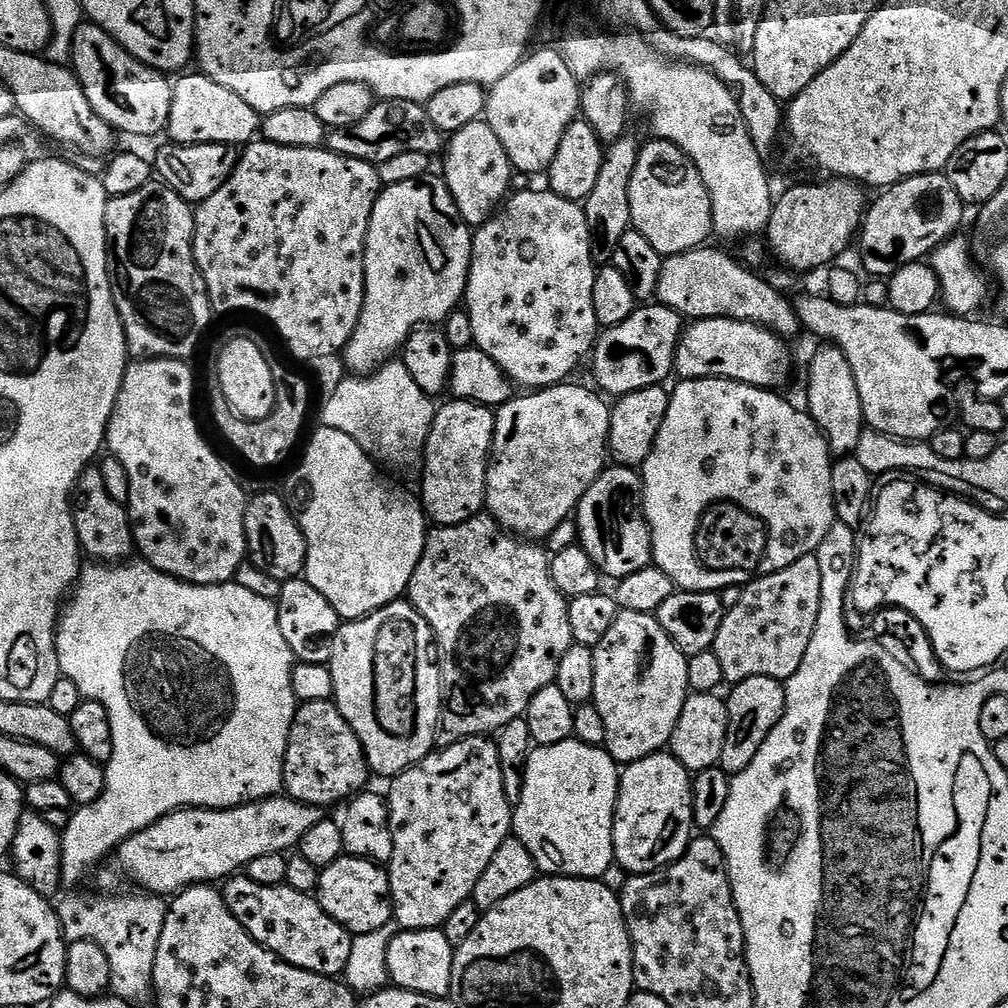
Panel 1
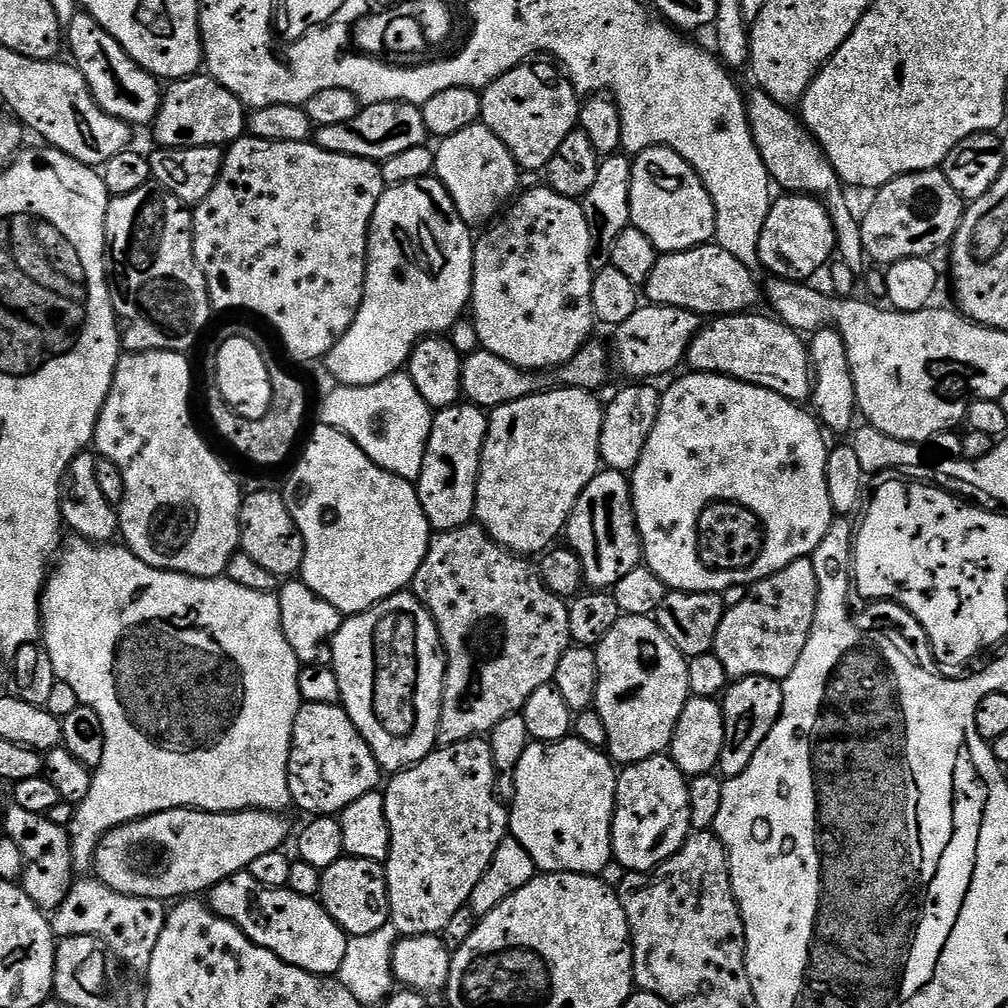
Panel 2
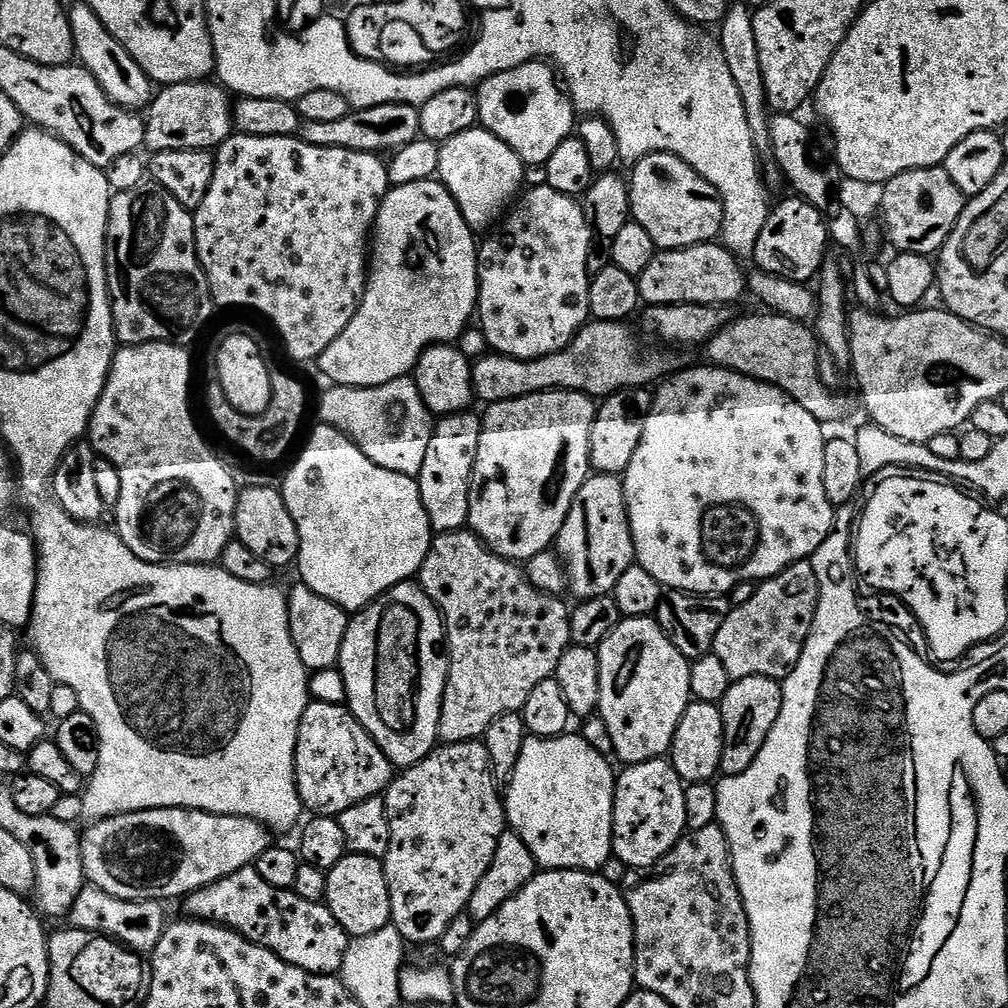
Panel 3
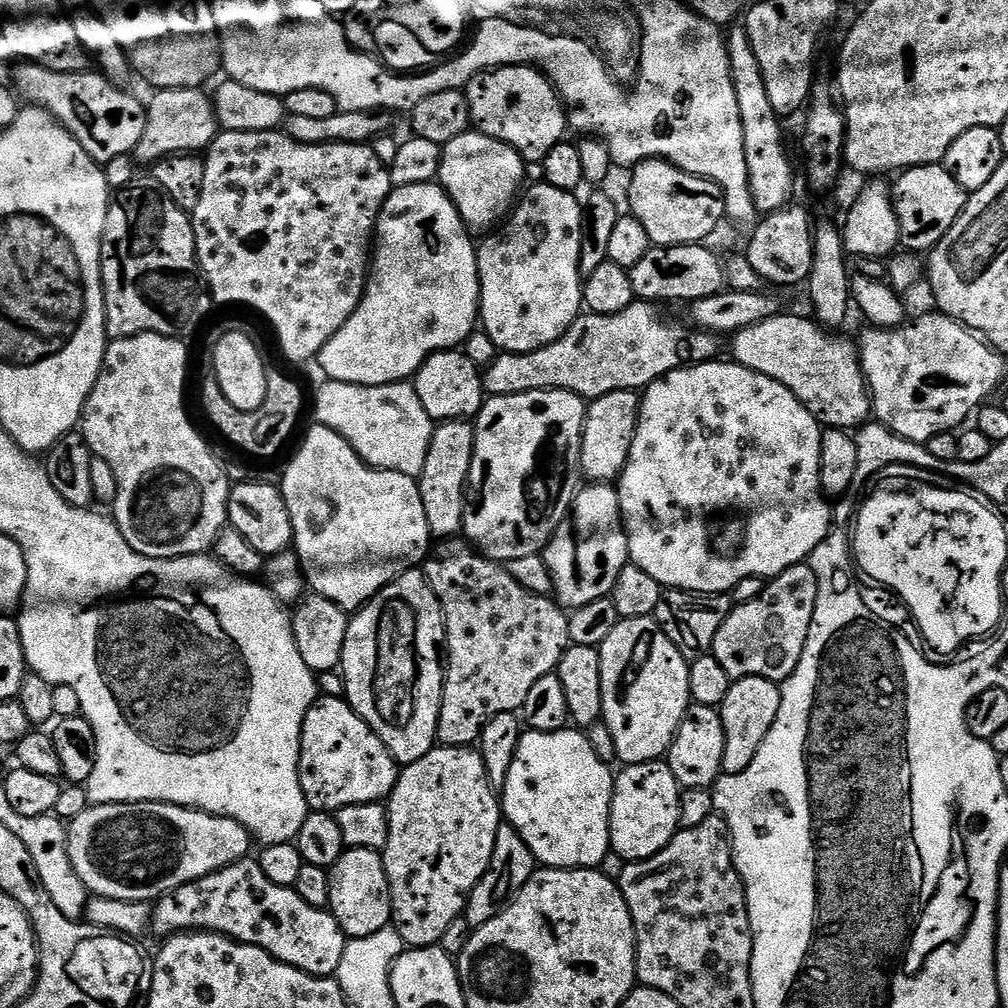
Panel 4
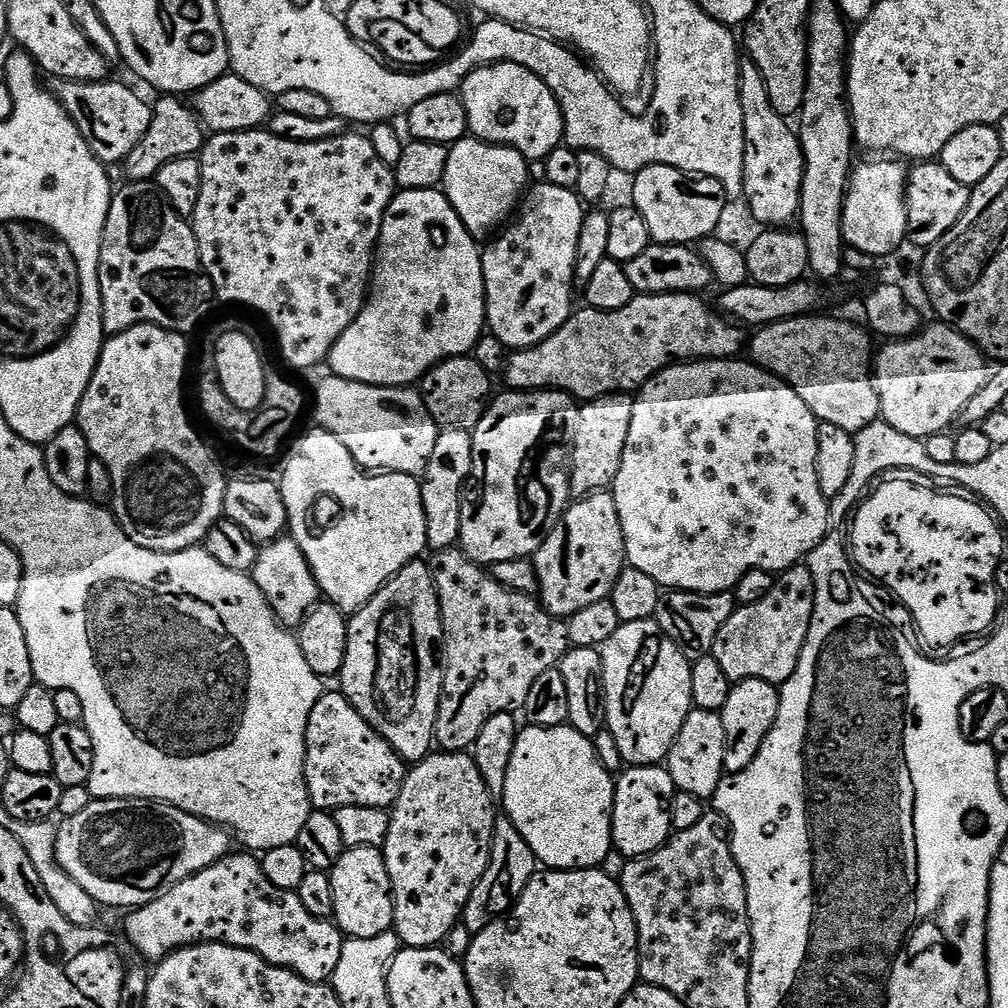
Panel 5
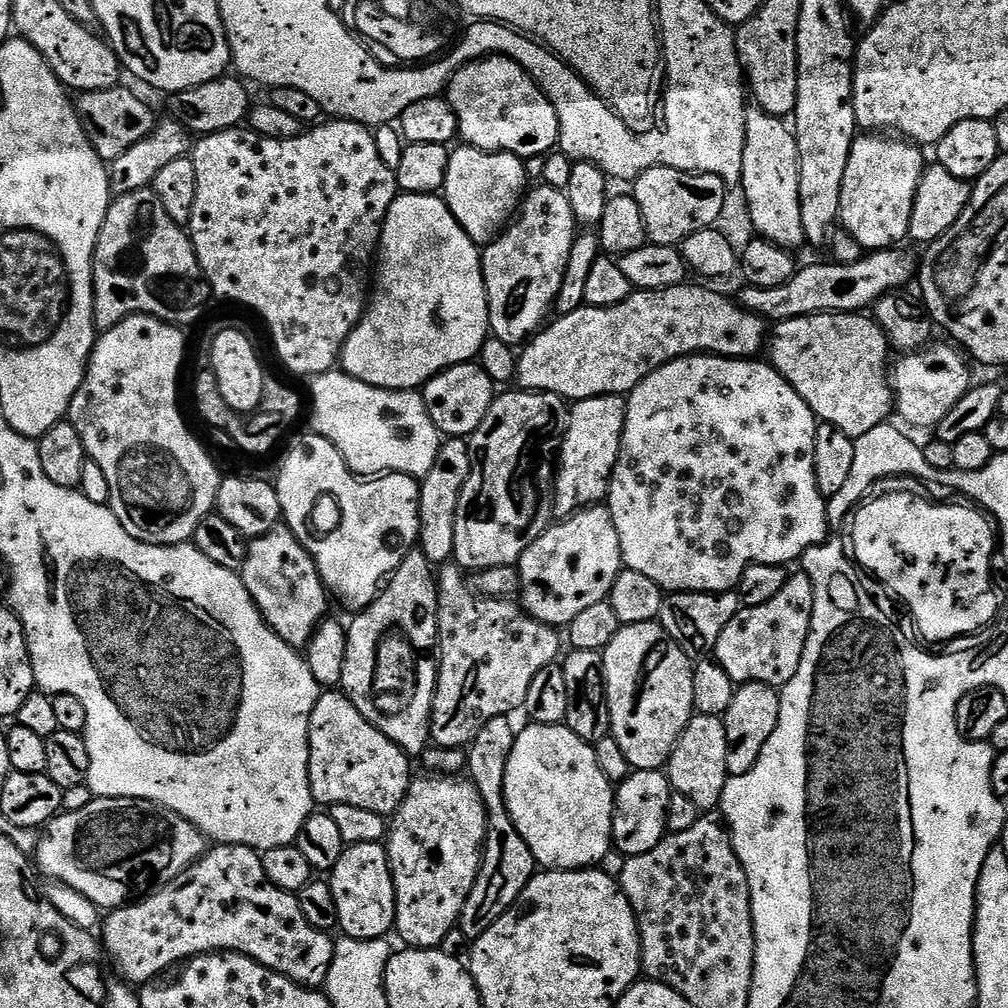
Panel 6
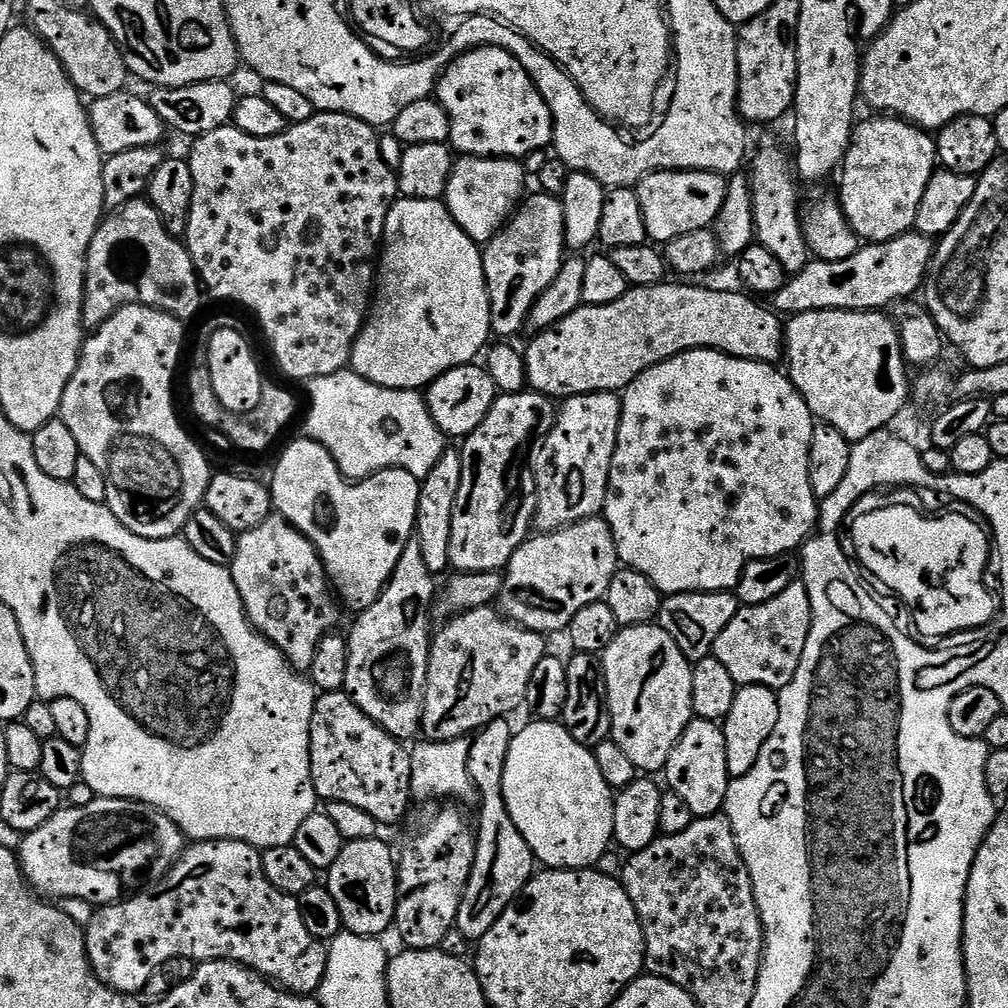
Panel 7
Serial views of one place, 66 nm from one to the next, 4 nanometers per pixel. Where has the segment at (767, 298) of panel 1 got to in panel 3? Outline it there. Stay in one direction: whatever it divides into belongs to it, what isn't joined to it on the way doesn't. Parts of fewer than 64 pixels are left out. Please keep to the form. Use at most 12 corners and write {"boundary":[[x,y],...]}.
{"boundary":[[723,243],[669,248],[638,277],[654,304],[735,305],[741,261]]}

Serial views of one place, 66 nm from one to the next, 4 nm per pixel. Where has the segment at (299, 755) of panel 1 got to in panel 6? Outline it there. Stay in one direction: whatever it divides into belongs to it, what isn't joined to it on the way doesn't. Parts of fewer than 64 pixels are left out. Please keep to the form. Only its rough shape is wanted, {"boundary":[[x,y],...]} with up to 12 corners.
{"boundary":[[350,702],[310,714],[310,790],[388,818],[413,761]]}

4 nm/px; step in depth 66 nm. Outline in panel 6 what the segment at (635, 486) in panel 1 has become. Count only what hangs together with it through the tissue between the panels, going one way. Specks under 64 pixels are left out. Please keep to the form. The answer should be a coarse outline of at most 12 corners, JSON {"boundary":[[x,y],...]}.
{"boundary":[[607,507],[553,523],[520,555],[518,600],[566,626],[622,571]]}

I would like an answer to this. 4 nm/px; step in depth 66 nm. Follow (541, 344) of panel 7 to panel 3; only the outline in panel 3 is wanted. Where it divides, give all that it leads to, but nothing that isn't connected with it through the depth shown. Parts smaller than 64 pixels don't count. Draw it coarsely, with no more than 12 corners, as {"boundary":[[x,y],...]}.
{"boundary":[[592,320],[537,360],[472,366],[489,405],[557,390],[607,398],[685,367],[619,320]]}

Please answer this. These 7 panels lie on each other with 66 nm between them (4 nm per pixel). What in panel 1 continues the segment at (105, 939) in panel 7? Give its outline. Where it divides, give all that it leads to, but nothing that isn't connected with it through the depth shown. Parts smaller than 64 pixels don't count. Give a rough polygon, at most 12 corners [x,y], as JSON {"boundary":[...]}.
{"boundary":[[247,874],[222,891],[285,964],[343,977],[354,937],[315,895]]}

